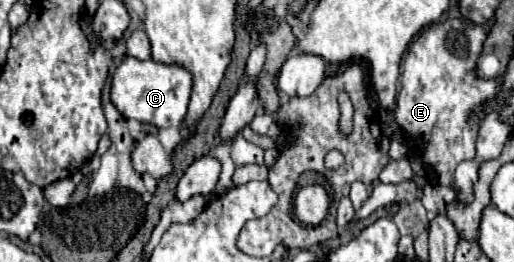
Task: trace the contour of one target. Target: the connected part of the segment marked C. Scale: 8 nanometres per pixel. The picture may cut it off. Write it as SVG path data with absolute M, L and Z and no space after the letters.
M126 55L112 75L112 103L126 119L136 119L142 123L154 123L156 127L182 127L190 101L192 77L184 67L162 65L152 59L140 61Z

